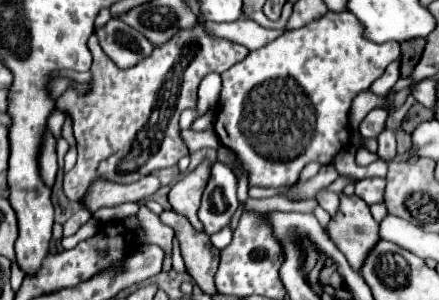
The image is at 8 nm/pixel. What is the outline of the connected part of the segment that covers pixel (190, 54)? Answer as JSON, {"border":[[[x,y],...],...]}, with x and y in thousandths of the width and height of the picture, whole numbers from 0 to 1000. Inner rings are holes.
{"border":[[[446,77],[433,103],[396,117],[387,143],[355,150],[337,197],[323,197],[323,210],[296,230],[264,223],[232,170],[219,117],[200,130],[200,163],[214,197],[205,303],[187,317],[155,290],[128,337],[141,377],[159,377],[178,483],[178,543],[146,583],[146,643],[159,670],[187,670],[210,603],[228,590],[287,617],[378,550],[401,550],[428,517],[428,490],[410,457],[405,397],[419,363],[446,357],[456,270],[483,237],[510,243],[565,177],[556,150],[478,117],[465,77]],[[374,303],[392,303],[396,330],[374,330]]]}

